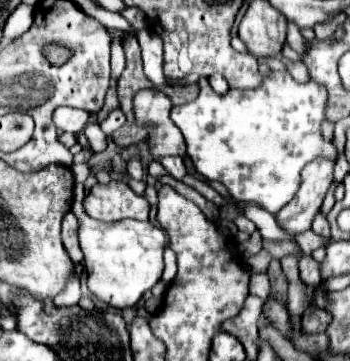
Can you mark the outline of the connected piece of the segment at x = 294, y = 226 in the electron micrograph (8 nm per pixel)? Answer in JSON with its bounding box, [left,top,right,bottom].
[276,159,334,235]

